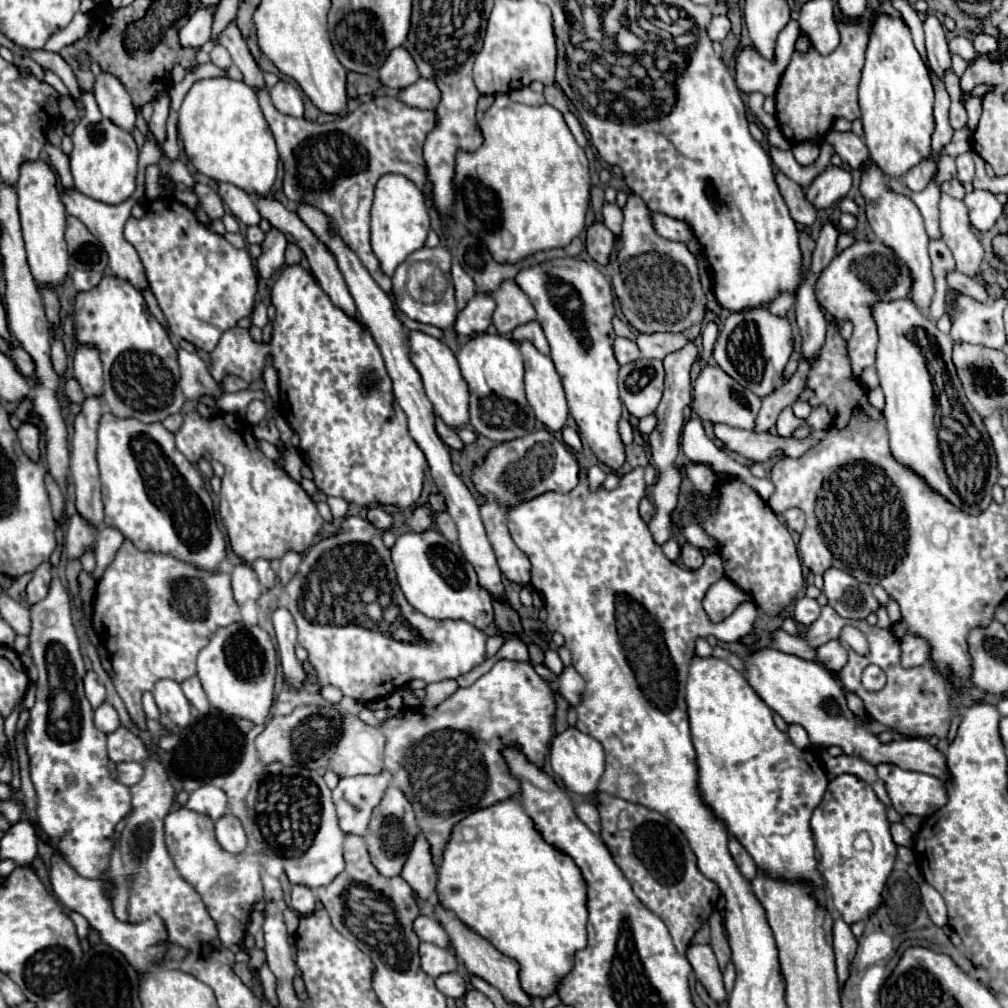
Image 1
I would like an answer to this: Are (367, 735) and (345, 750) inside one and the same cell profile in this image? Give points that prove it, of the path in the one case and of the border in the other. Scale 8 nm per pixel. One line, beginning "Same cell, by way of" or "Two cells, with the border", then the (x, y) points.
Same cell, by way of (356, 744)

